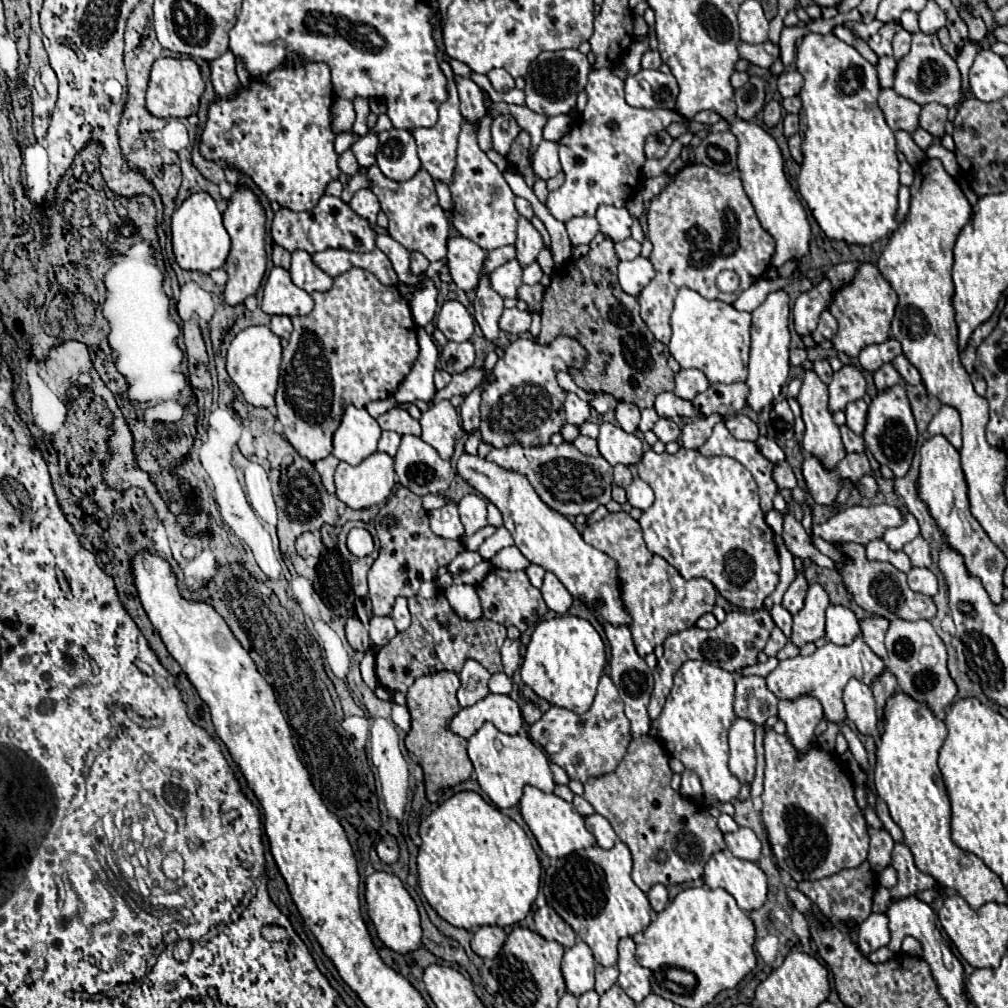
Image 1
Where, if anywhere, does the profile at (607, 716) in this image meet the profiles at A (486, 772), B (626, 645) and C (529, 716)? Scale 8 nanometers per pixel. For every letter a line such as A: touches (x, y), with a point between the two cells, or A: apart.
A: touches (538, 745)
B: touches (623, 704)
C: touches (536, 720)

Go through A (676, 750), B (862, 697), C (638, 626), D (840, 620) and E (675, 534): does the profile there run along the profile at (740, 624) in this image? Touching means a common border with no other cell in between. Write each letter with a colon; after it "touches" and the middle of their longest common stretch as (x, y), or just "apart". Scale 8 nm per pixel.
A: touches (680, 667)
B: apart
C: touches (676, 632)
D: apart
E: touches (749, 610)

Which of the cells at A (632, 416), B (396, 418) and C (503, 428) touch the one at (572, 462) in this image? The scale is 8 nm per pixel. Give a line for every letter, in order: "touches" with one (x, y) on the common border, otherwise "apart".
A: apart
B: apart
C: touches (520, 445)

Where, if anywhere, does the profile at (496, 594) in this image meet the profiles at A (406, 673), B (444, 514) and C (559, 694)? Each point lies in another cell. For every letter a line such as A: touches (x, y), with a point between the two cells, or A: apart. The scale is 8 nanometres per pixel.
A: touches (494, 621)
B: apart
C: touches (541, 619)

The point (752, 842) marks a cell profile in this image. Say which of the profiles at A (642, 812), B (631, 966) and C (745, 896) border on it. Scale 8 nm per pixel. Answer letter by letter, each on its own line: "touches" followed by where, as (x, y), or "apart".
A: touches (724, 841)
B: apart
C: touches (740, 857)

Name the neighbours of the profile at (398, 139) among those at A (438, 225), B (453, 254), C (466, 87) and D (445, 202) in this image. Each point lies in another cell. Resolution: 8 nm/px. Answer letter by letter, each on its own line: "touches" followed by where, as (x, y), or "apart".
A: touches (395, 179)
B: apart
C: apart
D: apart

